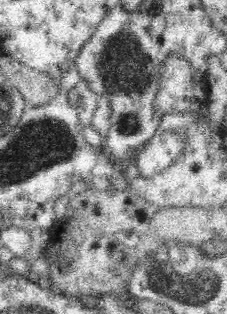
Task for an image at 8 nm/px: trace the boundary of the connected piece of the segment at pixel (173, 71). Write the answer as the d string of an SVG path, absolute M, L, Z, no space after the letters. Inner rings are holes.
M170 56L160 71L160 92L155 102L156 115L164 112L198 110L207 101L207 92L196 86L194 69L185 59Z

